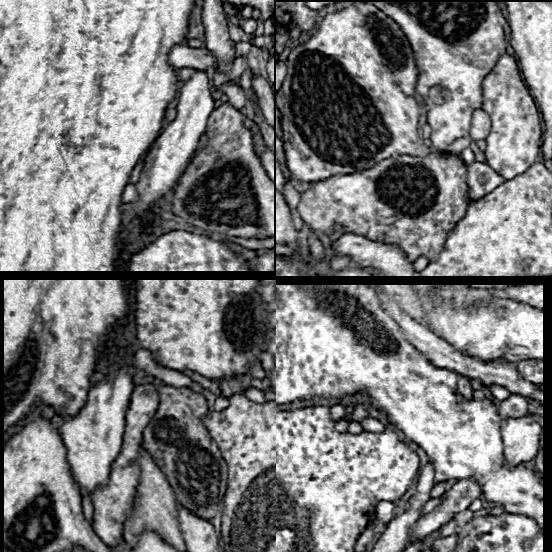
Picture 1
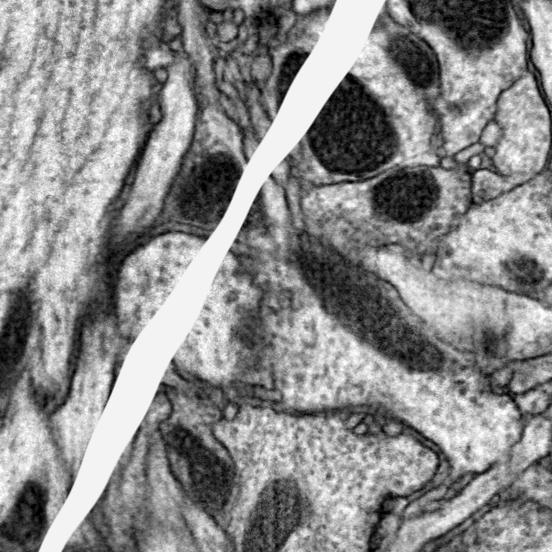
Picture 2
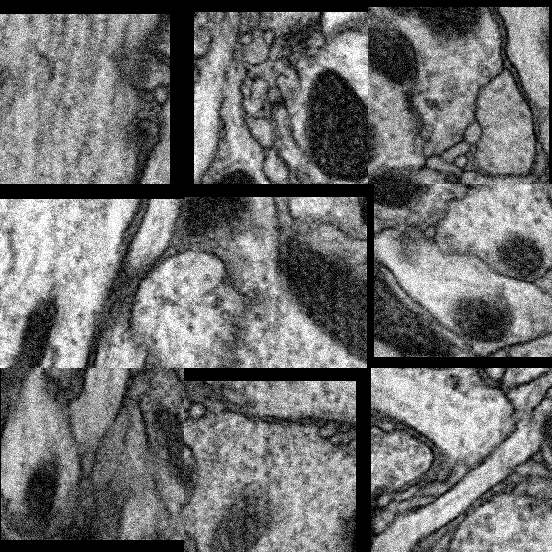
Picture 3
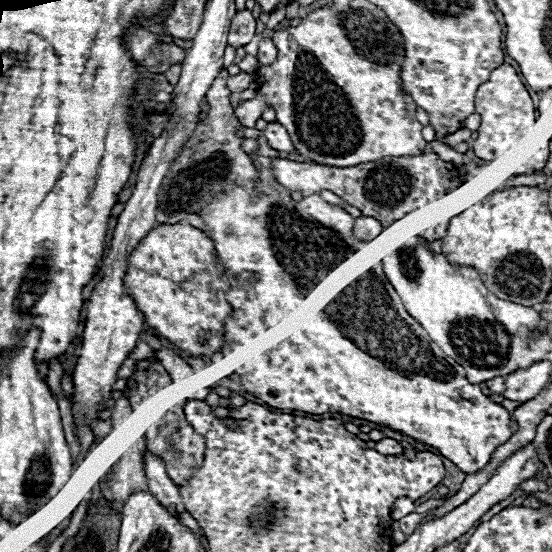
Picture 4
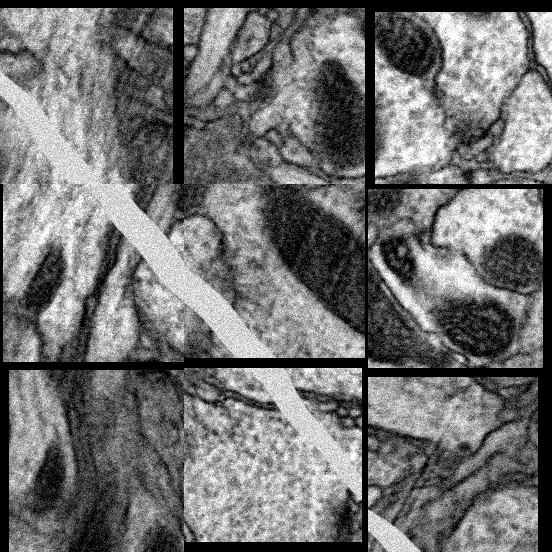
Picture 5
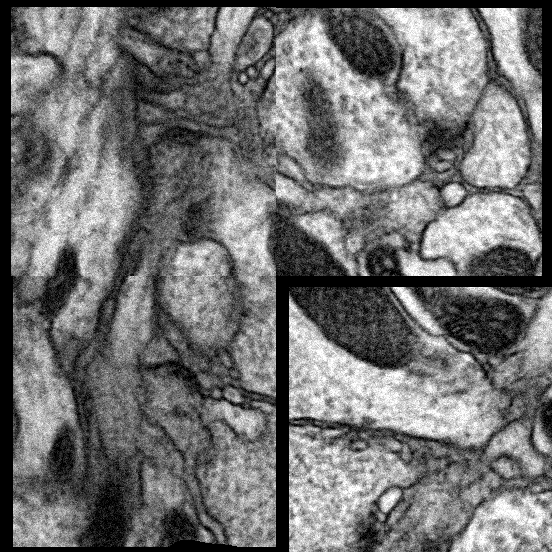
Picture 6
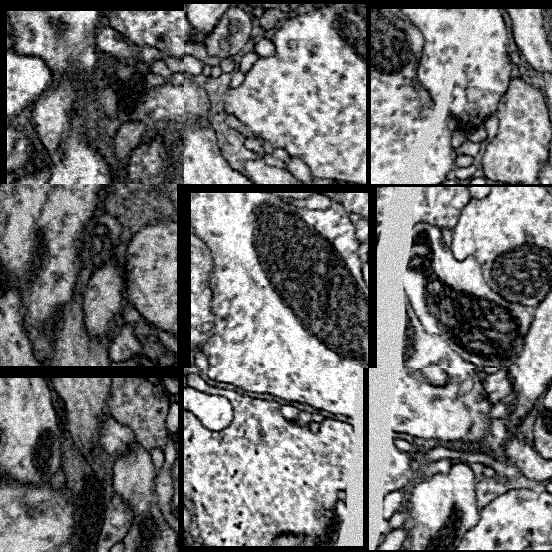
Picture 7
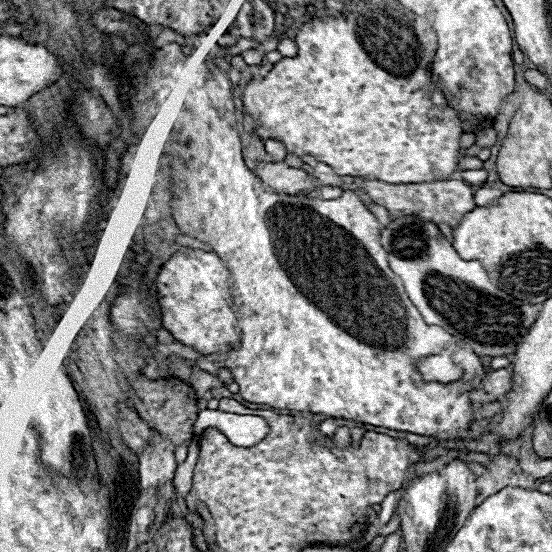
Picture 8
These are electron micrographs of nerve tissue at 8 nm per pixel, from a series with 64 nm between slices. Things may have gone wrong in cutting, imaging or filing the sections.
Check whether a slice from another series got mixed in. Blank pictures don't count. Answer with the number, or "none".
none

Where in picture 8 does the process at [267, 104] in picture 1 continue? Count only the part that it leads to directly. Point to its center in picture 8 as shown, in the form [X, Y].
[328, 177]

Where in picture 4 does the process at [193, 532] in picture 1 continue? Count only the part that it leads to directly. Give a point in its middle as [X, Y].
[156, 475]

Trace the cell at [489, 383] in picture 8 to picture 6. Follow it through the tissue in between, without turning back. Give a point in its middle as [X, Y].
[509, 373]

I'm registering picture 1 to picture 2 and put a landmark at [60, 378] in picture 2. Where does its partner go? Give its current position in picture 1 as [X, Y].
[75, 390]

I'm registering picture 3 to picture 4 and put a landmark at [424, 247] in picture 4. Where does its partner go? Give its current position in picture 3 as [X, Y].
[418, 230]

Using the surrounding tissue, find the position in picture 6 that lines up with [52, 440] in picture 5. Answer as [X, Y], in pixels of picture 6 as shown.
[61, 432]

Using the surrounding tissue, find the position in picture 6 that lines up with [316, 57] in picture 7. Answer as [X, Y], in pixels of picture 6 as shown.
[308, 58]

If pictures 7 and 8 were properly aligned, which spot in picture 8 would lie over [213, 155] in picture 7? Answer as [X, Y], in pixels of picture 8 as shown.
[236, 163]

